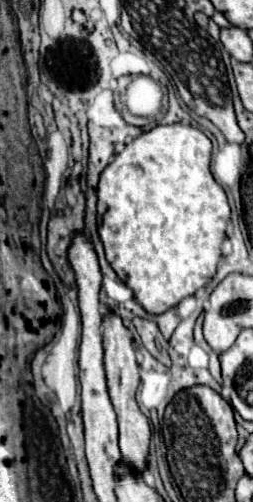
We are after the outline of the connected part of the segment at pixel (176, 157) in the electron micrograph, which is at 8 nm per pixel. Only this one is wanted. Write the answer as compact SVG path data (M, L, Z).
M171 123L141 133L125 147L125 151L115 155L99 177L97 211L105 257L117 277L131 287L137 303L151 315L173 309L179 301L205 287L215 275L231 207L225 191L213 179L209 163L211 141L207 135L191 125Z

